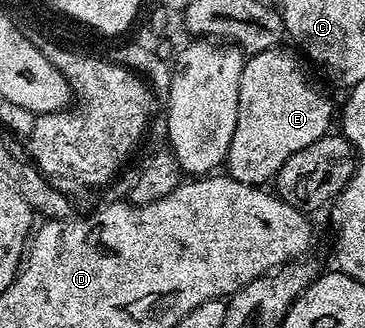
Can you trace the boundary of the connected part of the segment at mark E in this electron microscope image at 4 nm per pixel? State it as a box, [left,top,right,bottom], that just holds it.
[226,47,331,186]

